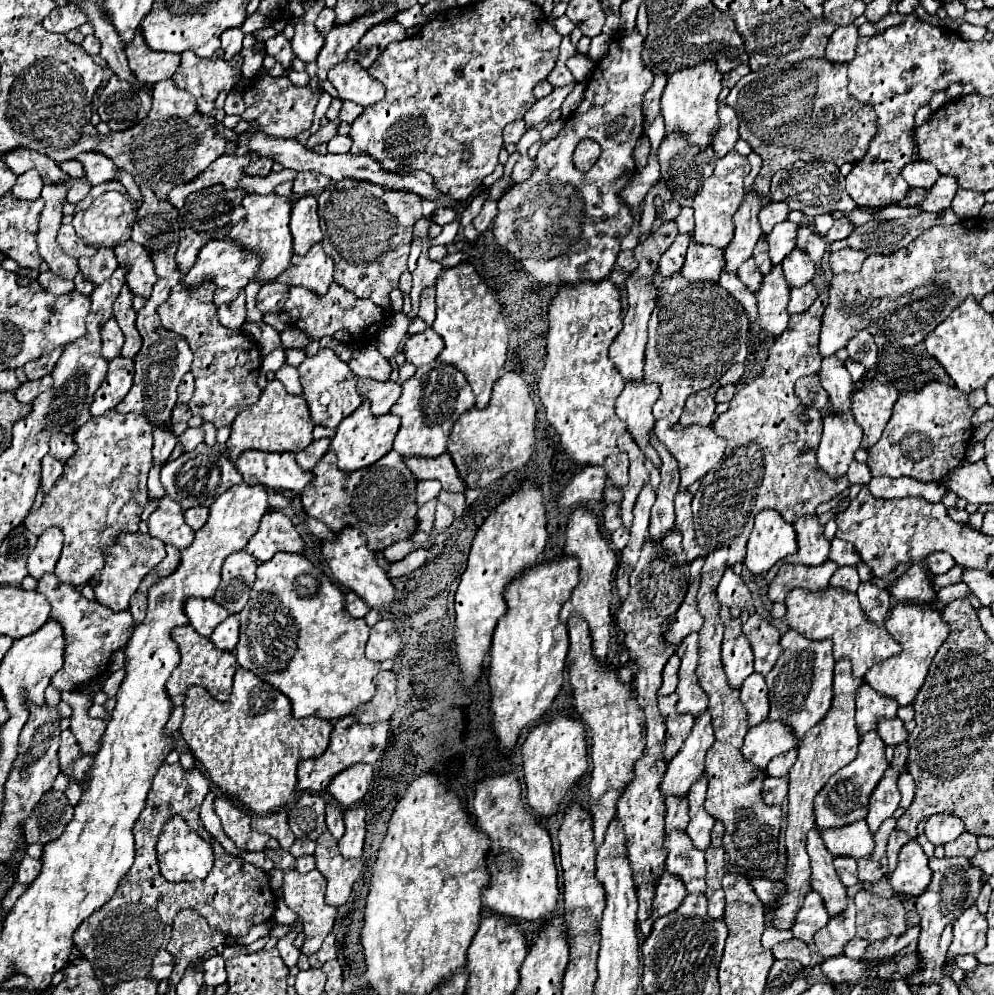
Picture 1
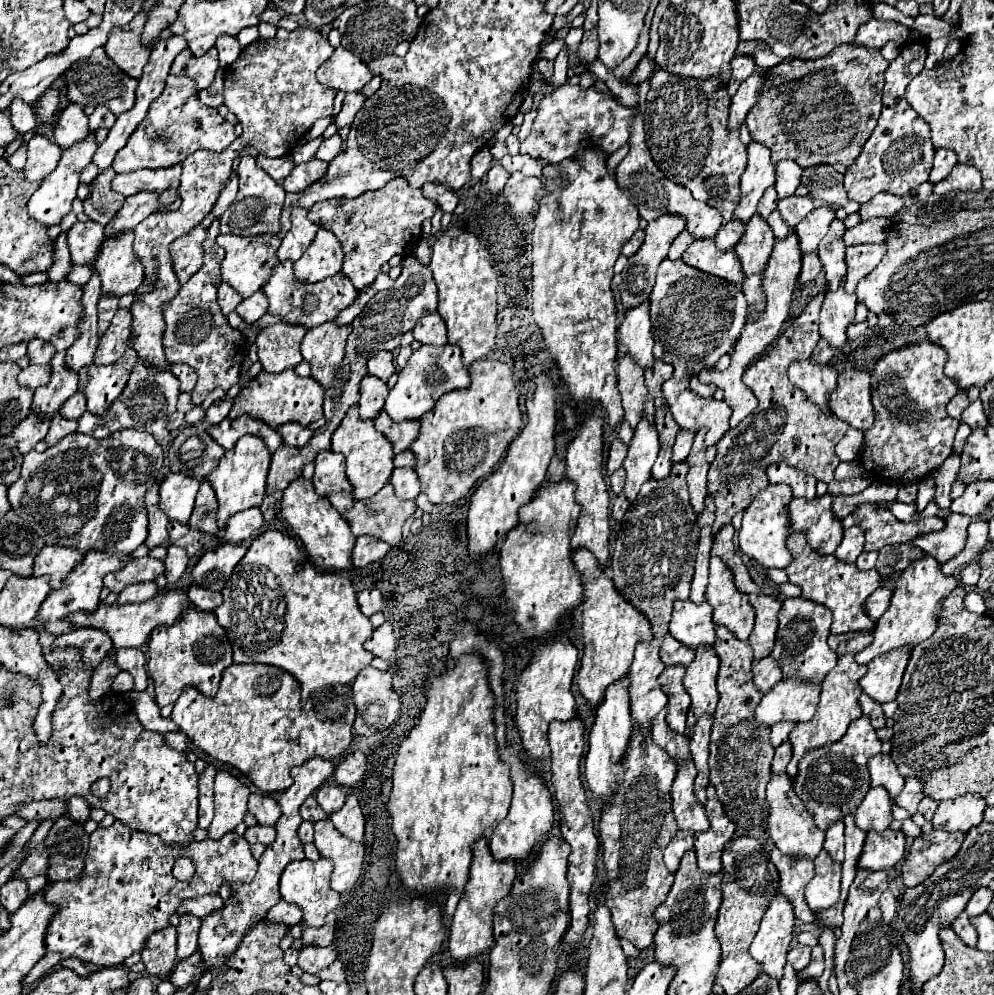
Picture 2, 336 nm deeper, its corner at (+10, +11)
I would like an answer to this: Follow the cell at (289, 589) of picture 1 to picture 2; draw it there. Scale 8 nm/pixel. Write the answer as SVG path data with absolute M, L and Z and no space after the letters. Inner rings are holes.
M266 530L266 532L262 532L258 538L252 540L252 546L248 548L248 552L244 554L244 558L238 562L236 570L232 572L230 580L226 582L226 586L224 586L224 590L222 590L222 596L224 596L224 602L222 602L220 608L216 608L214 614L216 614L218 622L220 622L220 626L226 630L226 636L228 636L228 640L230 640L230 644L232 644L234 662L262 662L262 664L272 664L272 666L278 666L278 668L290 672L290 674L298 680L304 700L308 700L308 698L310 698L310 692L314 692L314 690L318 690L318 688L354 682L354 678L358 676L358 672L364 670L364 668L368 668L370 662L372 662L372 658L374 658L372 652L364 650L364 640L372 634L374 628L372 628L370 620L368 620L368 618L360 612L360 608L358 608L356 590L354 590L352 582L350 582L346 576L338 574L338 572L322 572L320 568L316 568L316 566L310 562L310 558L298 548L296 540L292 540L290 536L284 536L284 534L278 532L278 530Z

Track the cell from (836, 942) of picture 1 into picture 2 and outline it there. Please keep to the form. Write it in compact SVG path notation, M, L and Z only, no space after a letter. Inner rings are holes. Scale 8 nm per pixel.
M824 850L814 860L816 876L806 886L806 902L814 914L830 908L840 898L840 864Z

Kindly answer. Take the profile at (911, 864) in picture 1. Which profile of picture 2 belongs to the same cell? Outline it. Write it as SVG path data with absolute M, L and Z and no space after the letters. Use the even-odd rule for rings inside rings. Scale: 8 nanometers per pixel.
M886 828L884 832L870 832L858 860L858 868L888 870L894 868L906 850L906 836L900 830Z

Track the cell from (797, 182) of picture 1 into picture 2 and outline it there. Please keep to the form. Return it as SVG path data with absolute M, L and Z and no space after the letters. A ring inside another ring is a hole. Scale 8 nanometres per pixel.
M830 164L804 168L800 186L808 188L808 196L812 200L824 200L830 208L844 208L846 214L856 213L858 210L858 204L846 196L846 190L842 186L842 174L836 172Z

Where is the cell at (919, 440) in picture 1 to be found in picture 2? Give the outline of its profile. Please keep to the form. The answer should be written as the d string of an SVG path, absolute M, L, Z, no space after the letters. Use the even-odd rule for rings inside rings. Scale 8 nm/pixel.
M928 340L892 350L878 360L872 372L872 380L880 380L872 390L876 422L864 430L862 452L862 464L872 478L888 478L898 484L920 482L922 476L934 472L952 454L960 422L948 416L946 402L960 388L954 378L944 374L944 362L946 352Z

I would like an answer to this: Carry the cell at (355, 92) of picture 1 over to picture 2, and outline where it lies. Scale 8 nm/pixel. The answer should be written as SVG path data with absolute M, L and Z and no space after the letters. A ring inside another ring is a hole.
M338 46L332 52L332 56L318 68L316 78L322 86L334 88L334 90L360 92L366 86L366 82L370 82L372 72L368 70L366 62L362 62L346 48Z

